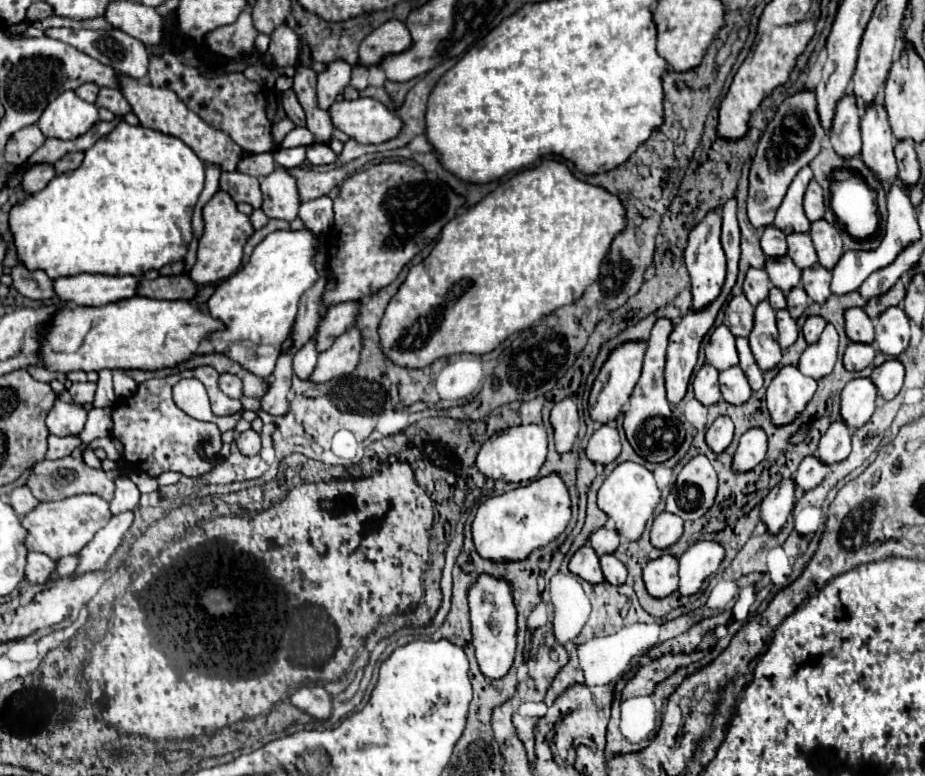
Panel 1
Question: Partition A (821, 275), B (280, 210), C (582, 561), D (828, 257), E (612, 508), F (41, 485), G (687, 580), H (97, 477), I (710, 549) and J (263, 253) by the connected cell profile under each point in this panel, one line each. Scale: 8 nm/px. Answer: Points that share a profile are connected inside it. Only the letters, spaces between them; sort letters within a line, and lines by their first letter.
A
B
C
D
E
F H
G I
J

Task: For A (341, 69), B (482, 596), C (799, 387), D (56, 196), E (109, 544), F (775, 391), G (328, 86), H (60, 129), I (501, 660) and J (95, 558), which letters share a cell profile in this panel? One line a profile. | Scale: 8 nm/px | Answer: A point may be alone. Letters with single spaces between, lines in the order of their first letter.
A G
B I
C F
D
E J
H

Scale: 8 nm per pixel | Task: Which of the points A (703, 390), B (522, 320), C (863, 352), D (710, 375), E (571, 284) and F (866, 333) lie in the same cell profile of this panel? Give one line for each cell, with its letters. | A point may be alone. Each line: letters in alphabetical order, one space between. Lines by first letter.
A D
B E
C
F

